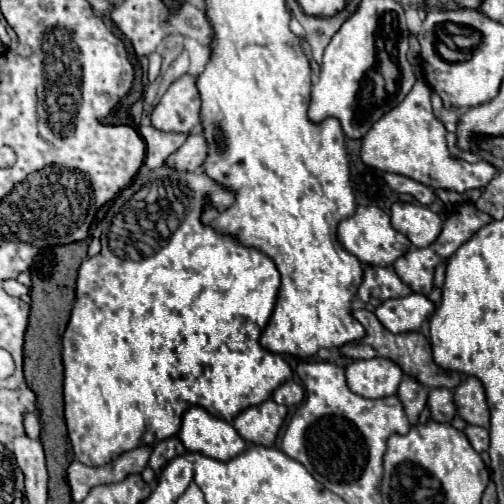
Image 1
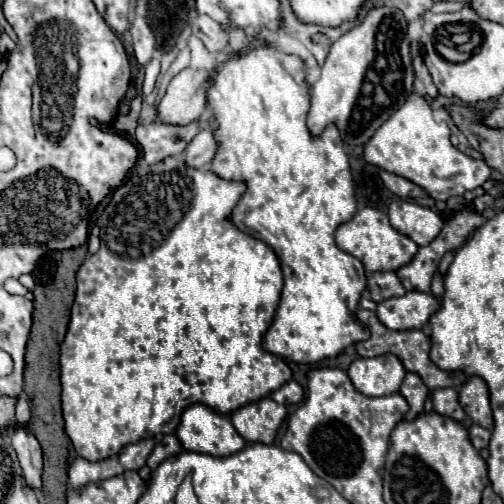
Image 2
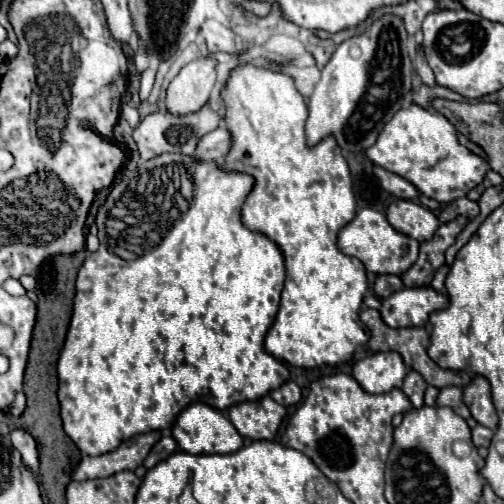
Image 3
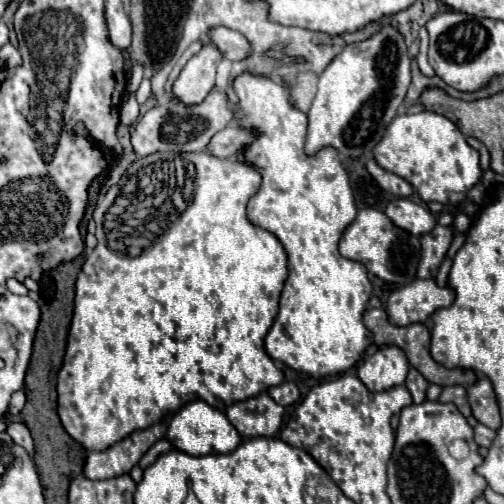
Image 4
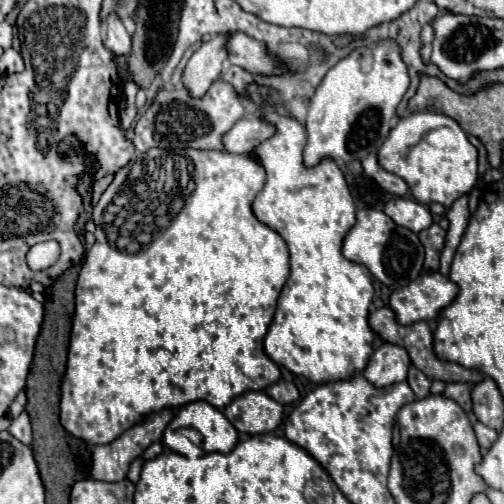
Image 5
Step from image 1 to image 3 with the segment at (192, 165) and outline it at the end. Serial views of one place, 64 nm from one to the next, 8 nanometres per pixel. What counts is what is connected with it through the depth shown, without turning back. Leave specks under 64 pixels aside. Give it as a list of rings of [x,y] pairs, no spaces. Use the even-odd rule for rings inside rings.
[[[220,126],[216,132],[210,132],[208,136],[204,136],[204,140],[200,140],[196,158],[212,160],[212,162],[220,164],[220,162],[224,162],[230,146],[232,146],[232,136],[224,126]]]

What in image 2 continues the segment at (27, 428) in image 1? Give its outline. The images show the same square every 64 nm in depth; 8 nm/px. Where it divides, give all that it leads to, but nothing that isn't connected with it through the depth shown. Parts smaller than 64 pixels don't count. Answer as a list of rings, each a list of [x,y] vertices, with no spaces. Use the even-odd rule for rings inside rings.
[[[20,394],[20,398],[16,400],[16,408],[14,408],[16,420],[22,422],[24,426],[28,426],[28,416],[30,416],[30,408],[28,408],[28,398],[24,394]]]

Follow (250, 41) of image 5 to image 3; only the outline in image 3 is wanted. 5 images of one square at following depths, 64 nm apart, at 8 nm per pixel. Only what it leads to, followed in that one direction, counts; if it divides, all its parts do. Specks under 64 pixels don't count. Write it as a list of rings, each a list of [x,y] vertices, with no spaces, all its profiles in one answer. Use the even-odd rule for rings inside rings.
[[[206,20],[202,24],[200,32],[206,38],[208,52],[212,52],[212,54],[214,52],[228,52],[228,54],[236,52],[236,42],[234,42],[236,34],[228,26],[224,26],[216,20]]]

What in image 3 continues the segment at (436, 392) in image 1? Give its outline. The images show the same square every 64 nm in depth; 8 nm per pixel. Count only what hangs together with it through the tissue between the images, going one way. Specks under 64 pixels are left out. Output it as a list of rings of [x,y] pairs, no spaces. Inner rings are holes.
[[[458,386],[442,388],[440,394],[438,394],[436,404],[456,408],[456,414],[458,414],[458,416],[462,416],[462,418],[470,418],[470,410],[466,408],[466,404],[464,404],[464,400],[462,400],[462,388],[458,388]]]

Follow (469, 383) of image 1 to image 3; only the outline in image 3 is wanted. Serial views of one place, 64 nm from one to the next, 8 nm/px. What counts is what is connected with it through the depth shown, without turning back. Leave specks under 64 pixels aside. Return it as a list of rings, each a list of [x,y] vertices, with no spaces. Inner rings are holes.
[[[476,376],[466,388],[464,388],[464,402],[468,404],[474,420],[490,430],[496,430],[498,426],[498,414],[492,404],[490,396],[490,384],[484,376]]]

